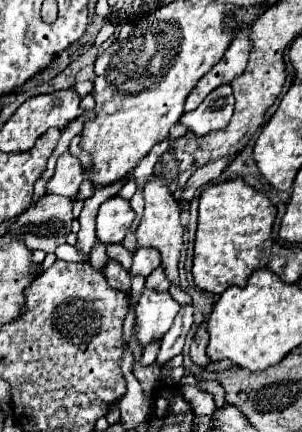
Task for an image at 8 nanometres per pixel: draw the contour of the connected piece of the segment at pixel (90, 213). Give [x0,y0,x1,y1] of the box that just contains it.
[76,185,122,255]

